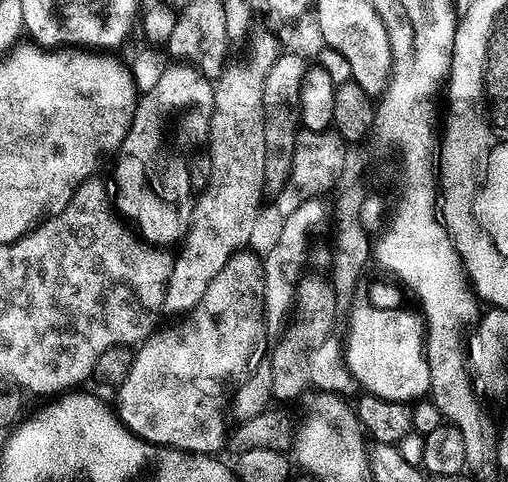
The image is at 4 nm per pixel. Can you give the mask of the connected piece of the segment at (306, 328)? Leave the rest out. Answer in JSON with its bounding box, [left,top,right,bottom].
[269,275,340,402]

